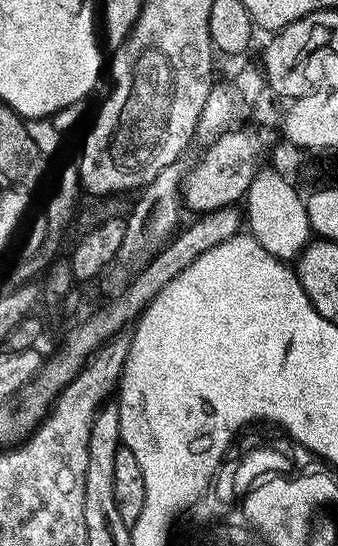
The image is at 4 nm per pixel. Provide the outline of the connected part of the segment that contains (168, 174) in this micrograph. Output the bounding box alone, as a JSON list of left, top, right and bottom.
[116,159,189,262]

